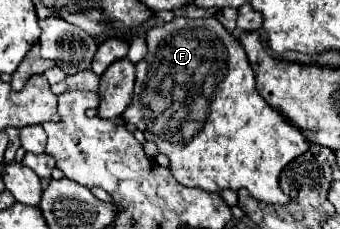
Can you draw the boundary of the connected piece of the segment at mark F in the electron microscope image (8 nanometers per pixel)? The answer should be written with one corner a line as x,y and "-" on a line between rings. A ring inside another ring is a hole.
175,18
171,22
165,24
157,24
155,28
147,30
145,34
145,42
147,42
147,54
141,62
135,64
137,68
137,80
135,80
135,90
133,90
133,100
127,106
127,110
123,112
123,120
135,124
149,142
155,142
159,152
165,154
171,160
171,174
183,184
183,186
193,186
193,188
201,188
207,192
221,192
223,188
231,188
231,190
239,190
239,188
247,188
251,196
255,196
257,200
263,202
271,202
271,204
287,204
287,196
283,196
281,188
279,188
279,174
281,170
299,154
307,152
309,142
303,136
303,132
299,132
299,128
295,128
293,124
289,124
289,120
281,114
275,112
275,108
271,108
257,92
255,88
255,74
251,70
251,64
247,60
247,54
241,46
241,42
217,20
217,18
199,18
199,20
191,20
191,18

